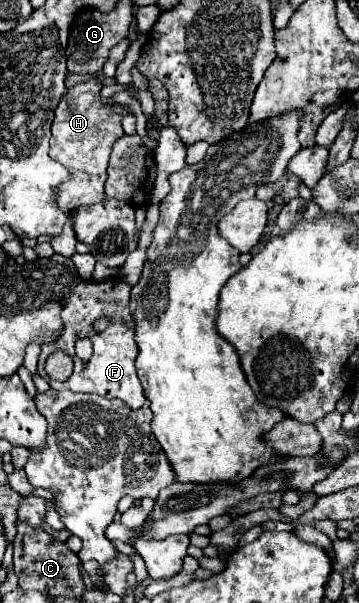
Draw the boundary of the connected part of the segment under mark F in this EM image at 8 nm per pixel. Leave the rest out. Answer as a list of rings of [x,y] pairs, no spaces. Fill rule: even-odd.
[[[117,278],[105,280],[105,282],[95,282],[95,280],[81,282],[73,290],[73,294],[71,294],[71,298],[65,304],[63,314],[61,314],[63,326],[65,326],[61,338],[51,342],[51,344],[45,344],[41,348],[41,354],[39,354],[37,372],[51,384],[51,388],[55,388],[55,390],[69,388],[73,392],[95,392],[95,394],[101,394],[105,398],[119,398],[133,410],[147,404],[147,398],[143,394],[143,388],[141,388],[137,372],[135,372],[137,344],[135,344],[135,322],[133,322],[133,316],[129,310],[129,292],[131,292],[131,286],[125,280],[117,280]],[[99,318],[109,318],[109,326],[103,332],[97,332],[93,328],[93,322]],[[83,336],[87,336],[93,342],[93,356],[87,362],[87,366],[75,356],[75,350],[73,350],[75,340],[83,338]],[[57,350],[63,350],[75,362],[73,374],[65,382],[51,380],[43,368],[47,356],[57,352]]]

